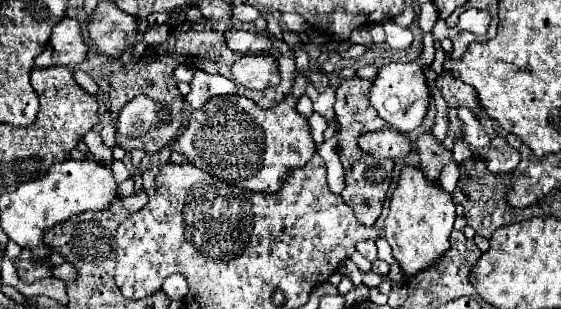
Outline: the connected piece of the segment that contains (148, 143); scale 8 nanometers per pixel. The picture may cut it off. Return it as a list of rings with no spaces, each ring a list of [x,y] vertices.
[[[176,113],[172,115],[172,121],[168,125],[150,129],[150,137],[142,137],[142,139],[124,139],[118,131],[116,131],[116,145],[124,147],[124,151],[134,151],[140,149],[148,155],[154,155],[158,151],[162,151],[170,141],[174,141],[180,135],[180,127],[182,127],[182,115]]]

